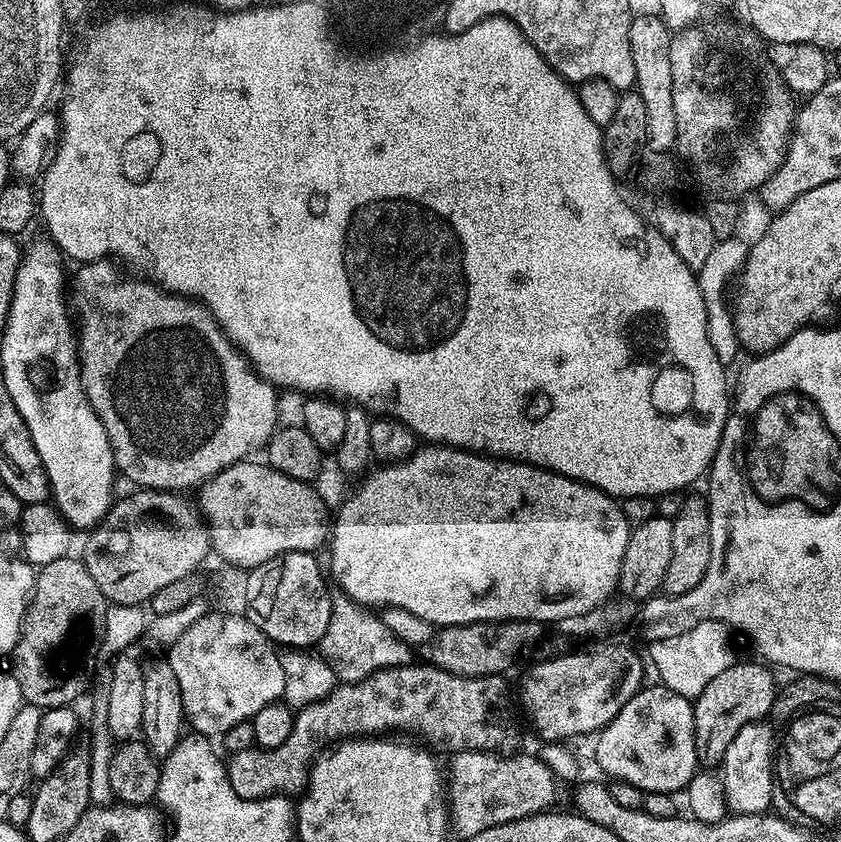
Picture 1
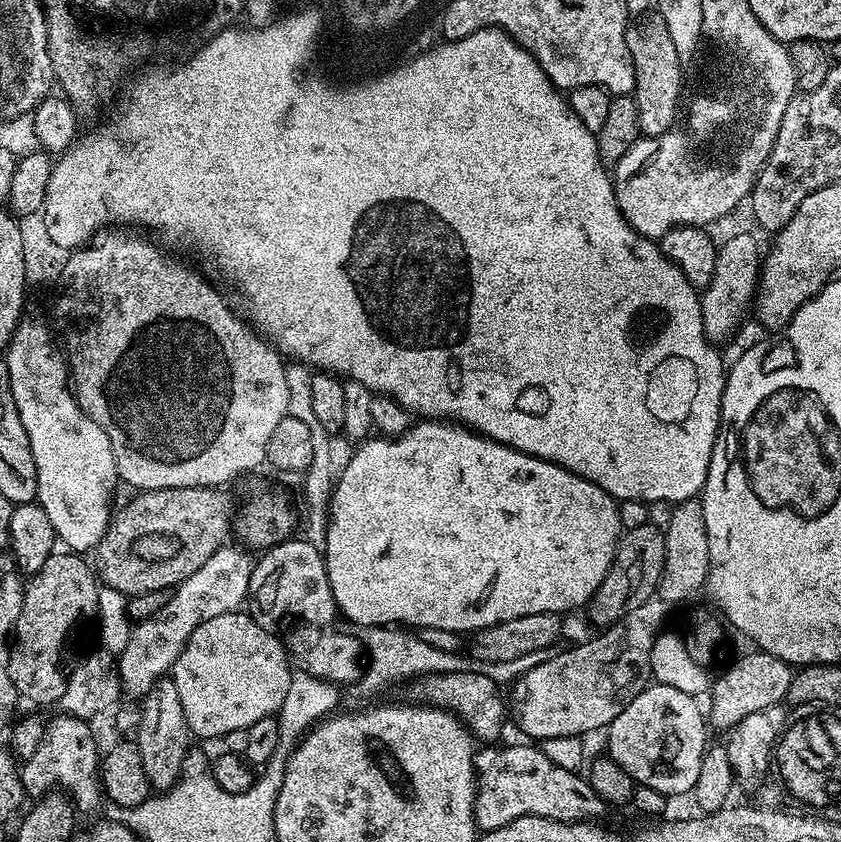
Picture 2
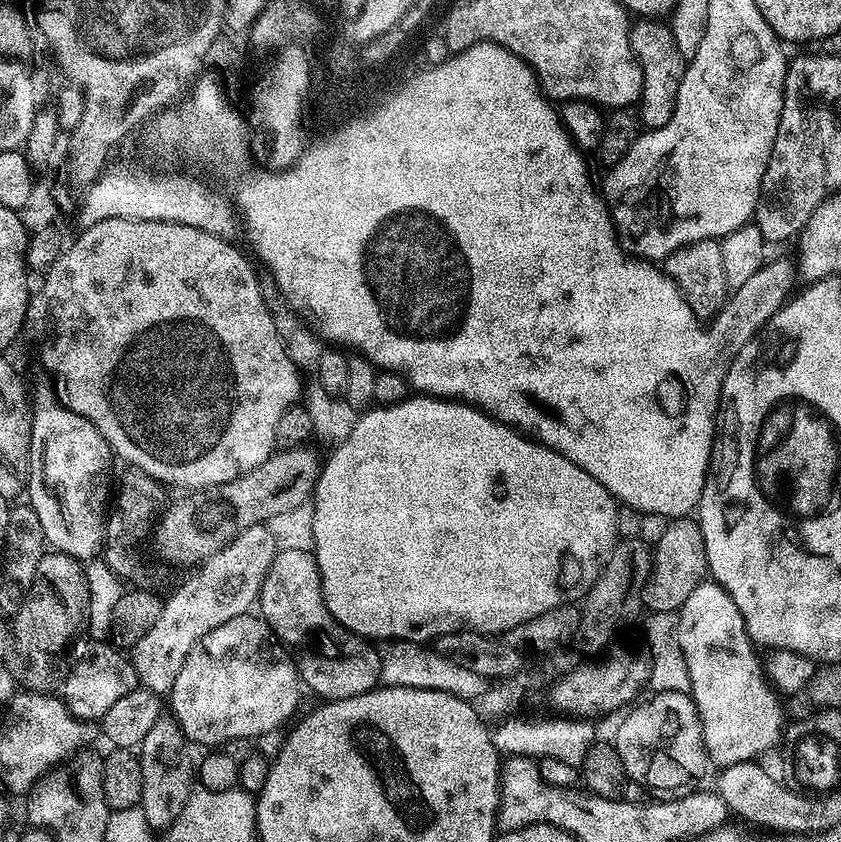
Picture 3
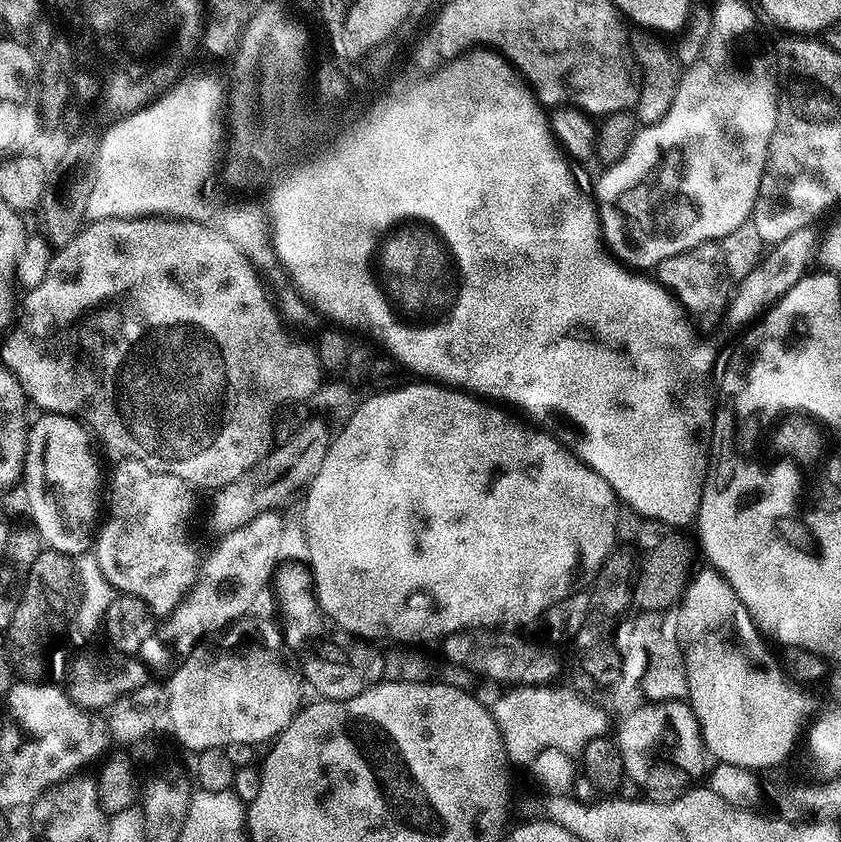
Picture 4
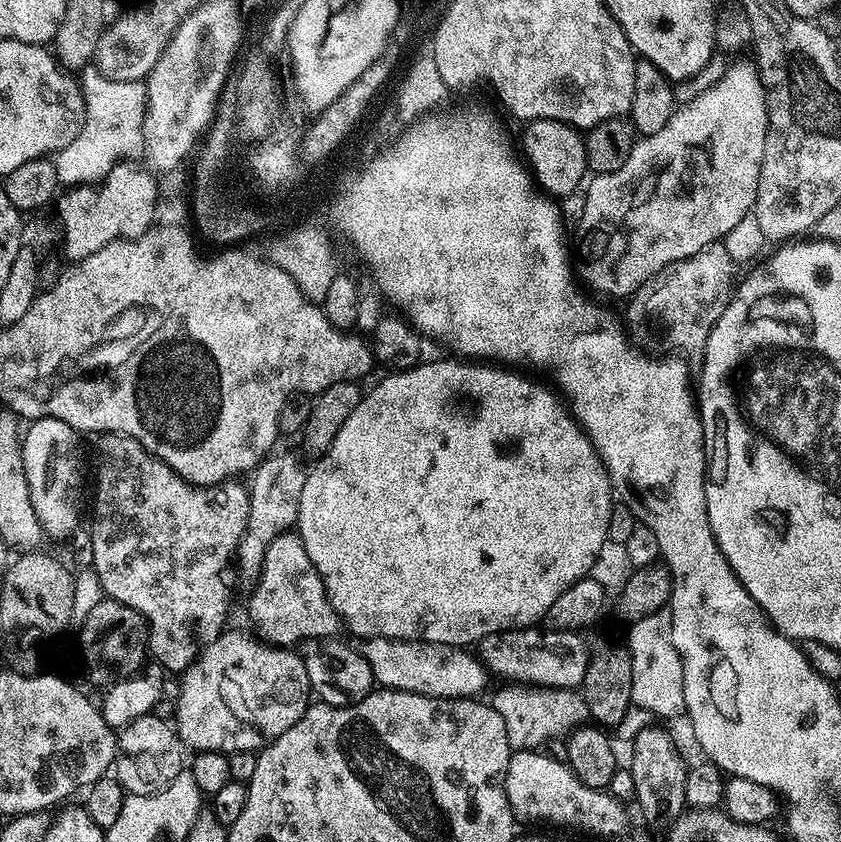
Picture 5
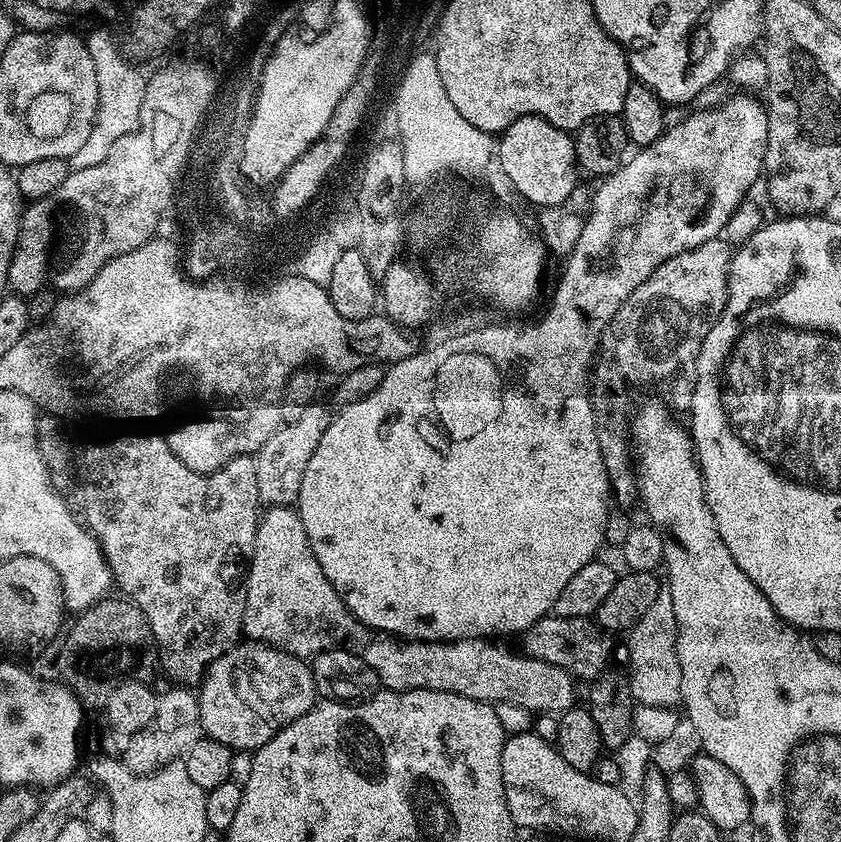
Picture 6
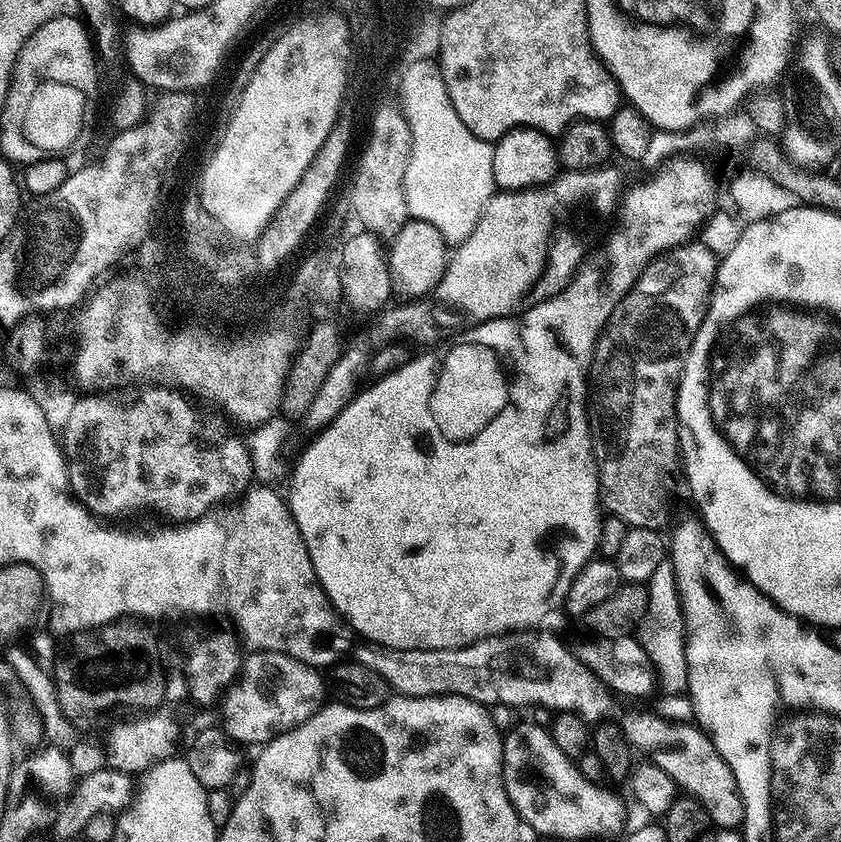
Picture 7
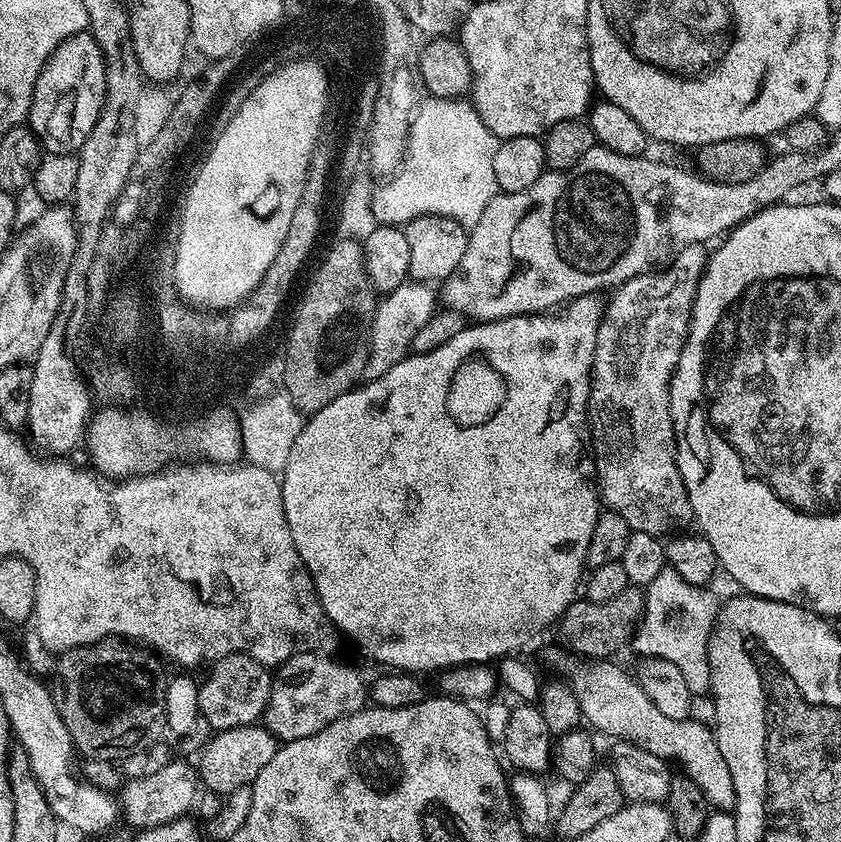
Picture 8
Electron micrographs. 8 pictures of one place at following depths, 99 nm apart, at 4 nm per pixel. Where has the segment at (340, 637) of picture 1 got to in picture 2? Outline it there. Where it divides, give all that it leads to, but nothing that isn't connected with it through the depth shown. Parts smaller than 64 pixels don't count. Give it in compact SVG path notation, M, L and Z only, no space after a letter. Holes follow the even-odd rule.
M380 625L363 629L361 635L364 642L362 646L368 659L368 669L361 682L351 685L351 692L358 696L370 696L388 684L408 678L416 680L422 676L470 672L474 668L471 660L460 656L461 653L438 650L437 647L424 642L419 635L402 628Z

